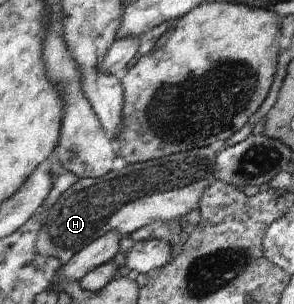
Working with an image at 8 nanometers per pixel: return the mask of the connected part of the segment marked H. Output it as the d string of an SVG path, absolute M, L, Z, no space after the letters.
M212 146L210 148L200 147L183 153L174 153L161 159L134 165L127 164L123 169L110 171L108 175L103 177L79 179L57 198L56 204L50 209L47 221L38 237L37 249L43 255L58 258L65 265L74 258L77 252L110 231L120 231L124 236L130 236L133 232L156 221L178 221L180 216L188 216L190 212L199 210L202 195L214 181L218 180L216 175L217 161L210 162L208 157L194 152L218 154L216 150L212 150Z

